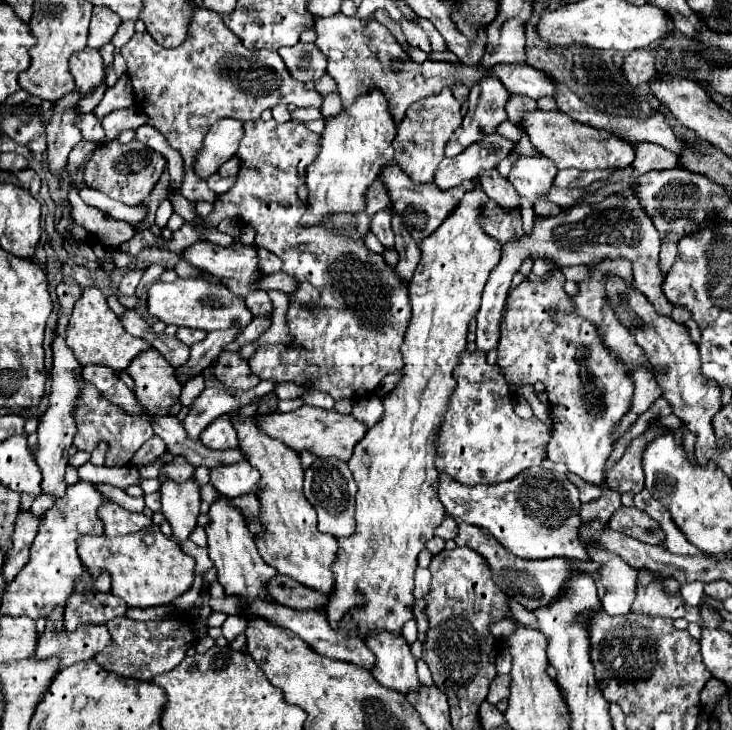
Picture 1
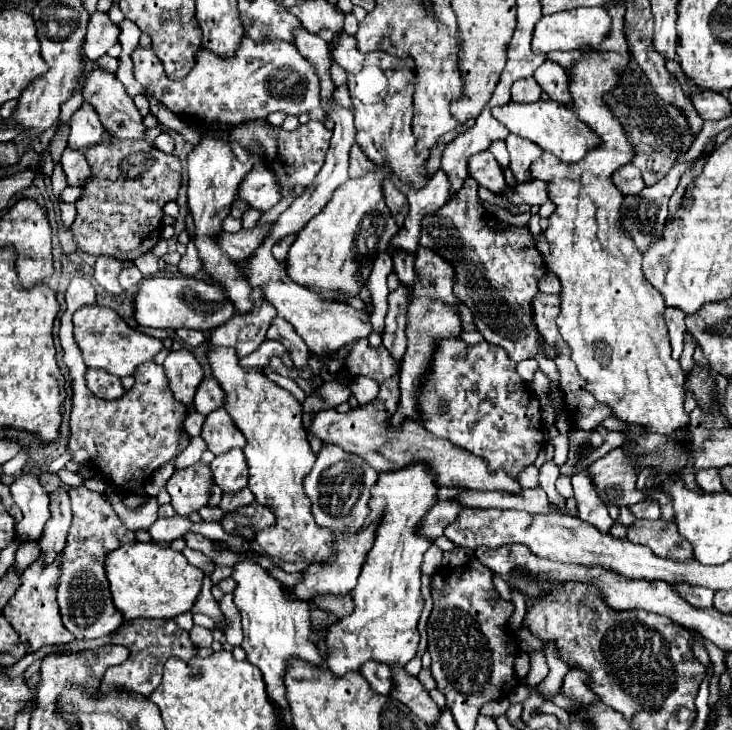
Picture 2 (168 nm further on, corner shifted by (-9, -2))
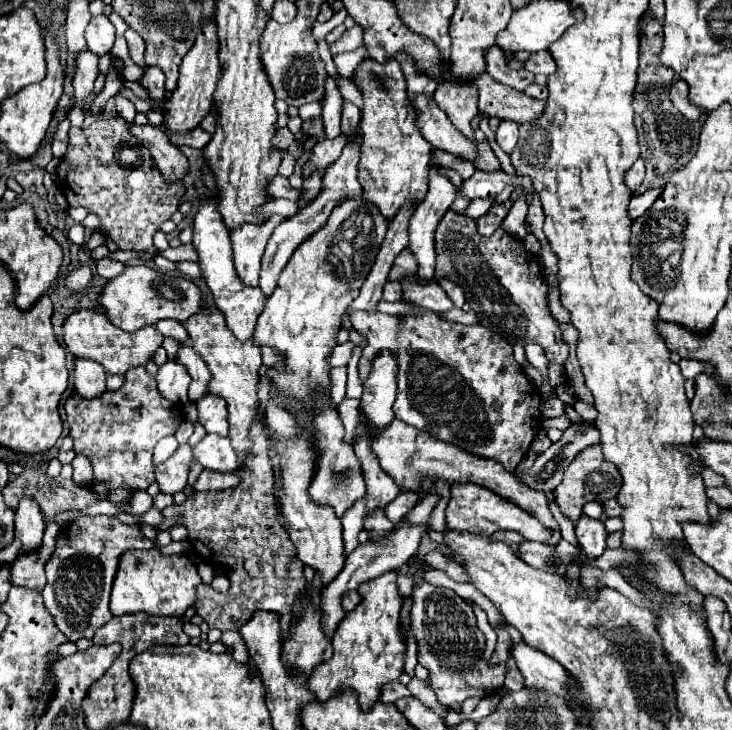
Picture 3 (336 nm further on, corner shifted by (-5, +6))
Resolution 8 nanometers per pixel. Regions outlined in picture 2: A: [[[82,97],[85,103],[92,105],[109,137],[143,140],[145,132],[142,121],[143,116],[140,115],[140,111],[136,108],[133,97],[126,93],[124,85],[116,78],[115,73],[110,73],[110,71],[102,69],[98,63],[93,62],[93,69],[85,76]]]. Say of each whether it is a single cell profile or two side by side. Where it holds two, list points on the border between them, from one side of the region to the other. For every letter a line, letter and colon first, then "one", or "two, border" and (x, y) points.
A: one

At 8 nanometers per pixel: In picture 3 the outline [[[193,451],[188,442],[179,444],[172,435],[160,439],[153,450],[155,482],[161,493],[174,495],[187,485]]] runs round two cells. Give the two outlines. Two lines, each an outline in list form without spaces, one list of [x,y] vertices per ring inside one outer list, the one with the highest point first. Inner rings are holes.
[[[172,435],[160,439],[153,450],[153,464],[160,464],[172,456],[178,448],[178,441]]]
[[[188,442],[179,444],[174,454],[163,463],[155,464],[155,482],[161,493],[174,495],[187,485],[193,451]]]

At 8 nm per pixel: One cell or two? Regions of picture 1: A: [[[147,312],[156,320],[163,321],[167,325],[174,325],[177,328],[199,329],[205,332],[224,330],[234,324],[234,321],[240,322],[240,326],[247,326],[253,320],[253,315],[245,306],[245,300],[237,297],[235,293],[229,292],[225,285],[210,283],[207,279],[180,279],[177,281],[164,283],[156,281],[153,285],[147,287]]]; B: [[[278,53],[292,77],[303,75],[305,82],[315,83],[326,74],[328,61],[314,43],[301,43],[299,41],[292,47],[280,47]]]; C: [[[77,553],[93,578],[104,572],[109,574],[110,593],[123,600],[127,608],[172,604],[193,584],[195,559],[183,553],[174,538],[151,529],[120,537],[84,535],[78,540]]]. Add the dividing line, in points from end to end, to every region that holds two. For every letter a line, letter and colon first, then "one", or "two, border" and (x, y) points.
A: one
B: one
C: one

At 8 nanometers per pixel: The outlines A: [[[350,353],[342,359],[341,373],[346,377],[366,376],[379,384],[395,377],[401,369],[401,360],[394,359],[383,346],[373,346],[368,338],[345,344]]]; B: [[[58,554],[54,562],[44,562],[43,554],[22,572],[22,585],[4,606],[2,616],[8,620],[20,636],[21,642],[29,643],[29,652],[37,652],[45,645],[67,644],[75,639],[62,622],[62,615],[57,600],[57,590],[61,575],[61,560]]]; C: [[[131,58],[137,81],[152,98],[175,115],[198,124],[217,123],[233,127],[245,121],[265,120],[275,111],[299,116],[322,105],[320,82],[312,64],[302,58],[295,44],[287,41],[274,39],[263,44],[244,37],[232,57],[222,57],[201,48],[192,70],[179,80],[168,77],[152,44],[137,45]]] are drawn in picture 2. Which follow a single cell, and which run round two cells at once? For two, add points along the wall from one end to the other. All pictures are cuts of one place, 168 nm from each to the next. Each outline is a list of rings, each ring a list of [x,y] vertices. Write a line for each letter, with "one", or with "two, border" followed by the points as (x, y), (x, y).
A: one
B: one
C: one

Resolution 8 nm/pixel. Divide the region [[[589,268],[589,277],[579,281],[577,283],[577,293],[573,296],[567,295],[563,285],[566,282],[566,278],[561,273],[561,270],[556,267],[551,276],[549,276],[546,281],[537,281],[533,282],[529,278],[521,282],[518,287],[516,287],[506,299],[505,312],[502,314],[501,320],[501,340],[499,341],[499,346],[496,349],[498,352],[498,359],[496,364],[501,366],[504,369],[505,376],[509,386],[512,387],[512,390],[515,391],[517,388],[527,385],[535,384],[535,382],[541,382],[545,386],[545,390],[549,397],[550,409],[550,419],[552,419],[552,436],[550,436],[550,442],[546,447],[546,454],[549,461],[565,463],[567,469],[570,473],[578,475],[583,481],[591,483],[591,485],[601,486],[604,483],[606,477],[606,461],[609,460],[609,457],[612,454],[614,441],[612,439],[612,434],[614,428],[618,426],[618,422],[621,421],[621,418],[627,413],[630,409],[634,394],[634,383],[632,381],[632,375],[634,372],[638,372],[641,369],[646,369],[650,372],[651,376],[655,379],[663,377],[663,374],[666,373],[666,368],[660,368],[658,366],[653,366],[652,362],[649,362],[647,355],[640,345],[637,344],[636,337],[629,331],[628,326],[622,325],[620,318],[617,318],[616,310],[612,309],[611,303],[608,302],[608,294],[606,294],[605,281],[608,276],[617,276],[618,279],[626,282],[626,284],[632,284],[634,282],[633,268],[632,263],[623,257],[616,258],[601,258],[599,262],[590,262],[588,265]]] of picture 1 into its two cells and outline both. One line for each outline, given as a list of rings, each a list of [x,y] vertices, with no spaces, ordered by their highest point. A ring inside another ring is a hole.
[[[623,257],[601,258],[599,262],[590,262],[588,268],[589,277],[577,283],[579,289],[575,295],[570,297],[571,315],[581,317],[582,320],[587,320],[594,325],[594,330],[598,333],[602,346],[610,352],[615,363],[623,368],[626,376],[632,378],[634,372],[646,369],[655,379],[663,377],[667,369],[653,366],[652,362],[649,362],[644,350],[637,344],[636,337],[629,331],[628,326],[622,325],[620,318],[617,318],[616,310],[613,310],[611,303],[608,302],[608,294],[605,289],[607,277],[617,276],[626,284],[632,284],[634,282],[632,263]]]
[[[556,267],[551,276],[549,276],[546,281],[537,281],[533,282],[529,278],[521,282],[518,287],[516,287],[506,299],[505,312],[502,314],[501,320],[501,340],[499,341],[499,346],[496,349],[498,352],[498,359],[496,364],[501,366],[504,369],[505,376],[509,386],[512,387],[512,390],[515,391],[517,388],[527,385],[535,384],[535,382],[541,382],[545,386],[545,390],[549,397],[550,409],[550,419],[552,419],[552,436],[550,436],[550,442],[546,447],[546,454],[549,461],[565,463],[567,469],[570,473],[578,475],[583,481],[591,483],[591,485],[601,486],[604,483],[606,477],[606,461],[609,460],[609,457],[612,454],[614,441],[612,439],[612,434],[614,428],[618,426],[618,422],[621,421],[621,418],[627,413],[630,409],[634,394],[634,383],[632,378],[626,376],[626,372],[623,371],[622,367],[619,367],[618,363],[615,363],[614,358],[602,346],[602,341],[600,341],[598,333],[594,330],[594,325],[590,324],[587,320],[582,320],[581,317],[571,315],[571,300],[570,296],[567,295],[563,285],[566,282],[566,278],[561,273],[561,270]]]

